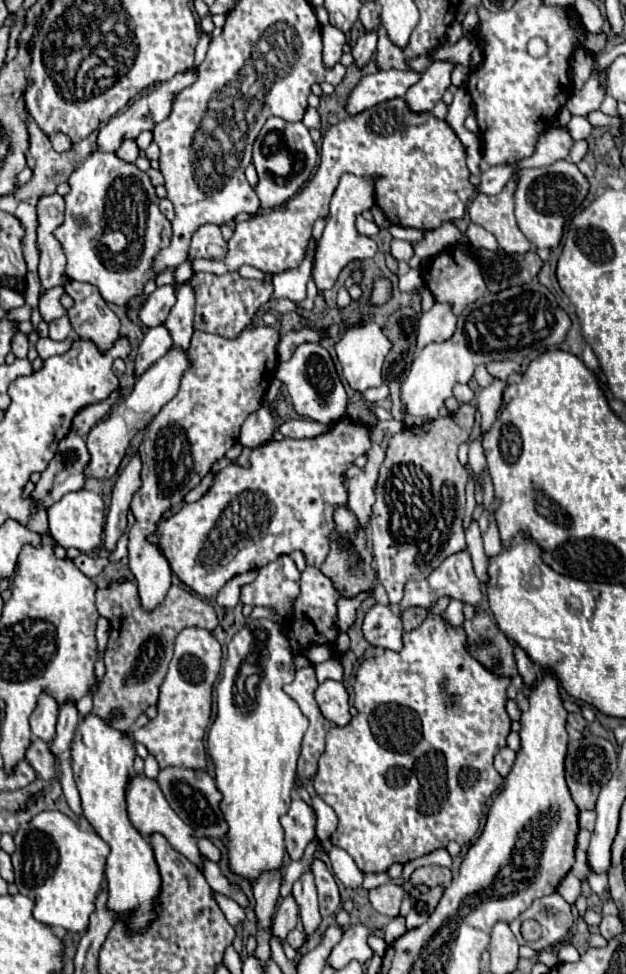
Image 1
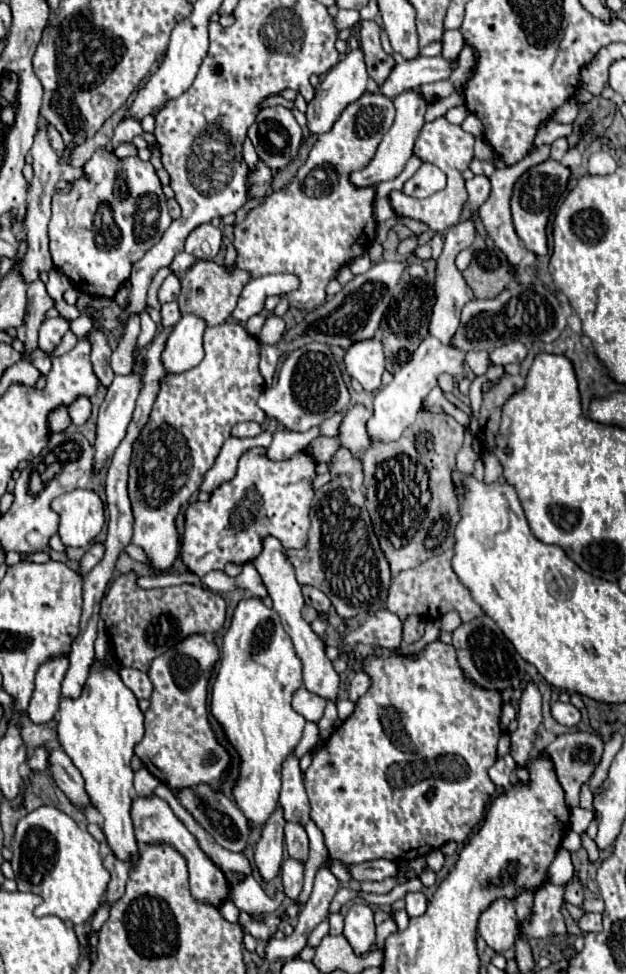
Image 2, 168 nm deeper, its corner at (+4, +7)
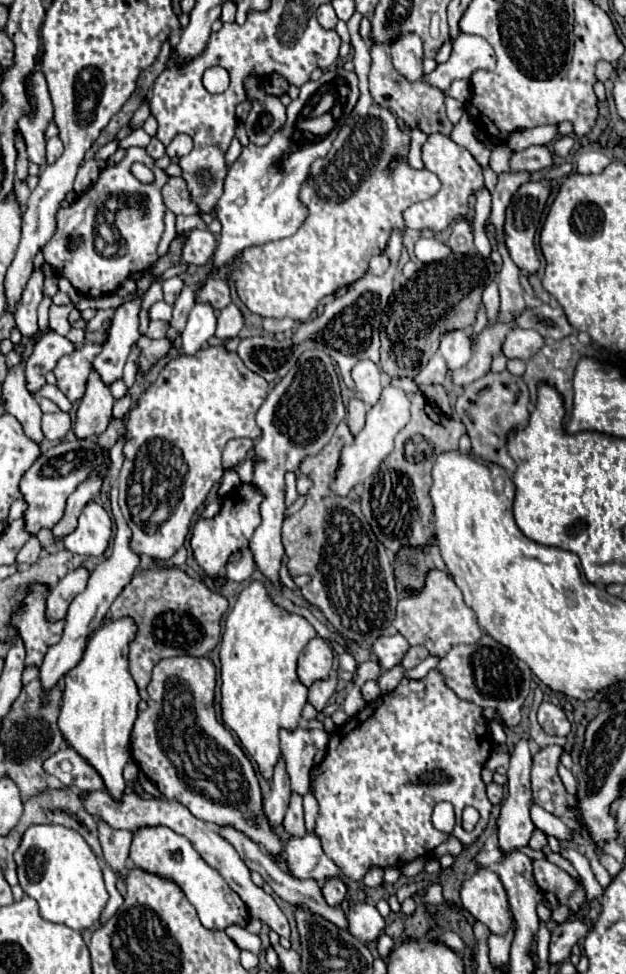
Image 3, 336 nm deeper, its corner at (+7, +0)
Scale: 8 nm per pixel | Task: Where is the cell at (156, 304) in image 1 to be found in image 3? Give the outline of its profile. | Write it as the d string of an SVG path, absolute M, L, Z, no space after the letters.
M173 276L173 278L165 280L165 282L163 282L163 294L165 294L165 302L173 306L173 302L177 300L177 294L181 292L181 288L183 288L183 280L181 280L179 276Z

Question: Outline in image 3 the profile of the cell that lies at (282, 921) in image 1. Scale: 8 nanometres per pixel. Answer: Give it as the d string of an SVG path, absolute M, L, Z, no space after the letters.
M305 832L303 836L291 836L285 844L287 856L287 872L295 878L335 878L341 872L337 866L325 856L321 848L321 840L315 832Z

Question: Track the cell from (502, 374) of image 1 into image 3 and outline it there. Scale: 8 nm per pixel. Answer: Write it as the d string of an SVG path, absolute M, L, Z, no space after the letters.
M515 326L507 338L505 338L505 346L503 346L503 354L507 358L521 358L527 360L531 358L539 348L543 348L545 338L537 332L537 330L525 330Z

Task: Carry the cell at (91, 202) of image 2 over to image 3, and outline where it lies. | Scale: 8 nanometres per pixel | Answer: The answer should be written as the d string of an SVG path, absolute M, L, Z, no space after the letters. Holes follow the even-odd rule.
M129 148L125 152L125 158L119 164L113 164L113 166L107 166L107 168L101 170L93 188L89 188L85 194L81 194L69 208L59 210L59 214L57 214L57 234L43 248L45 262L49 262L57 274L69 278L71 284L85 296L99 298L103 294L115 292L123 280L127 280L131 274L147 268L151 262L157 260L157 244L159 244L163 230L165 230L163 216L165 216L165 210L167 210L165 204L163 204L163 198L161 198L161 186L167 180L169 180L169 174L165 174L165 170L155 166L155 160L147 154L145 148ZM133 162L143 162L145 166L149 166L155 174L155 182L153 184L141 184L131 174ZM69 236L83 236L83 244L77 246L75 250L67 250L65 242L67 242Z

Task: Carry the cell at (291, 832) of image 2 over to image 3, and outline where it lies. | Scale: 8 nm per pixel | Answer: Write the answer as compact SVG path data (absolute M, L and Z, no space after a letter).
M293 792L289 800L289 808L283 820L283 826L289 834L303 834L305 832L305 822L303 822L303 796Z

